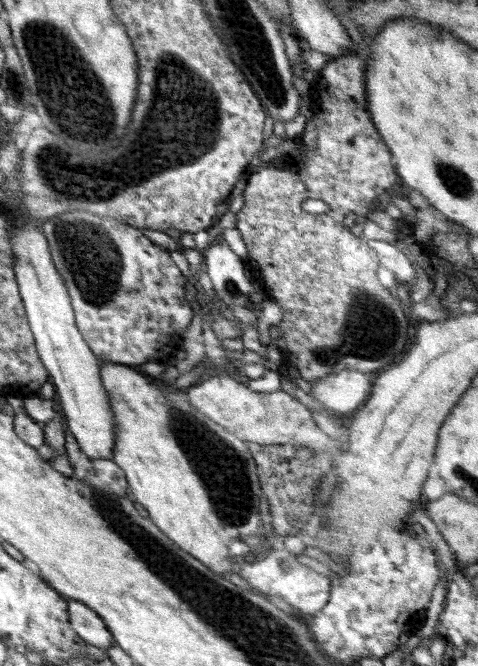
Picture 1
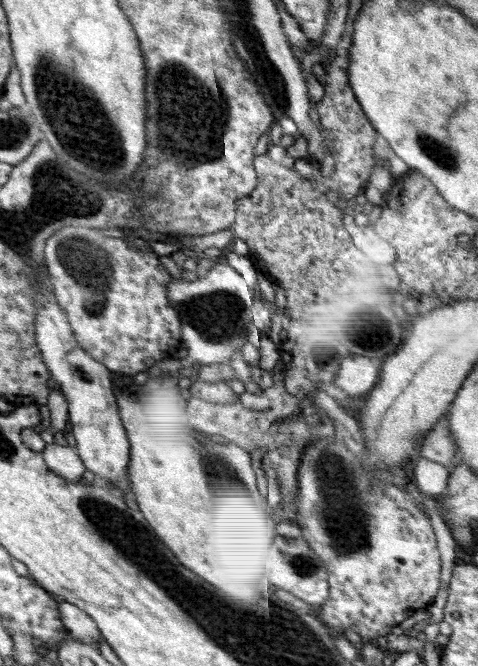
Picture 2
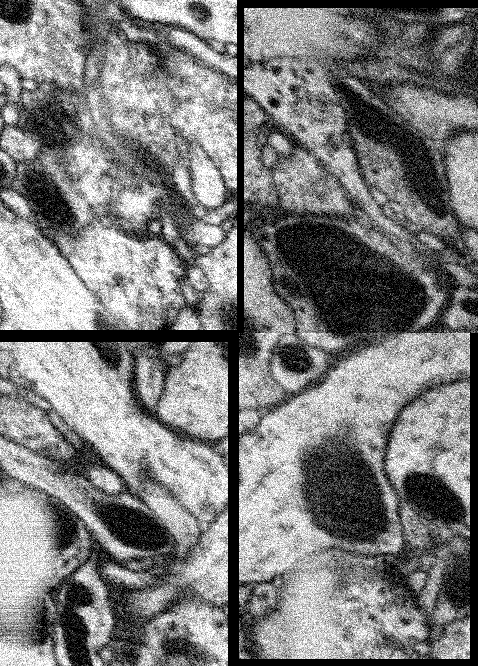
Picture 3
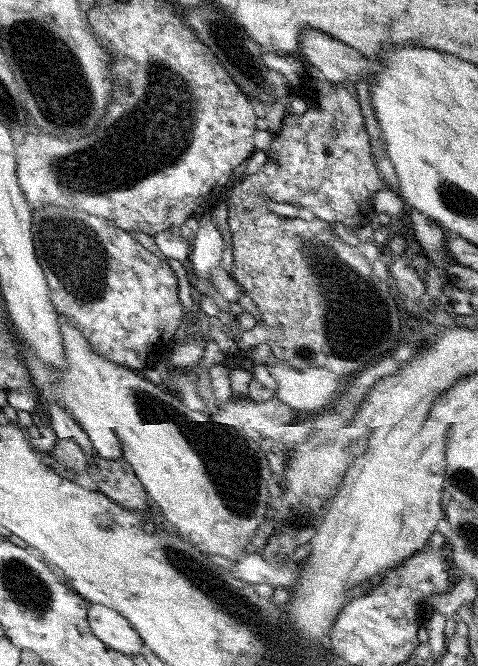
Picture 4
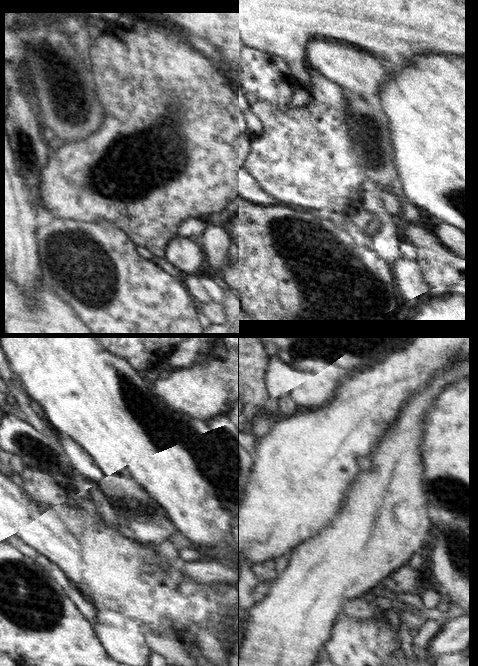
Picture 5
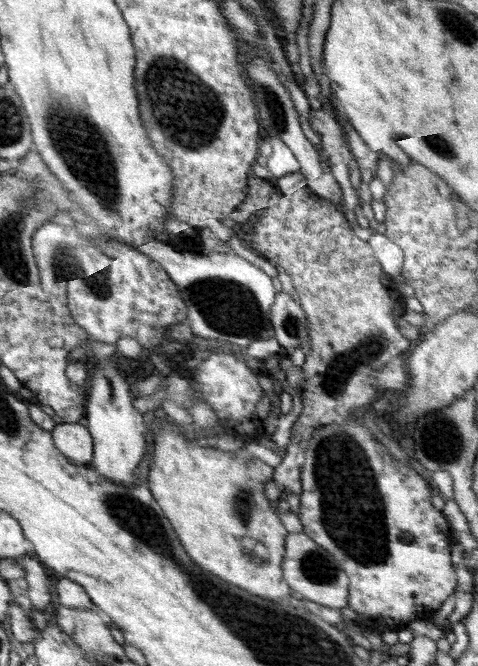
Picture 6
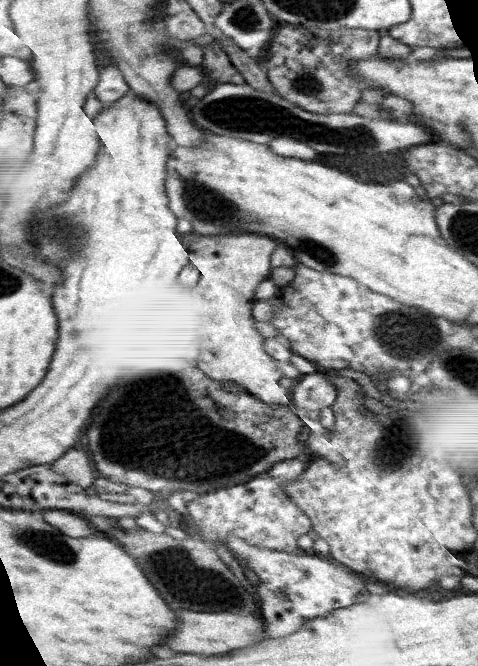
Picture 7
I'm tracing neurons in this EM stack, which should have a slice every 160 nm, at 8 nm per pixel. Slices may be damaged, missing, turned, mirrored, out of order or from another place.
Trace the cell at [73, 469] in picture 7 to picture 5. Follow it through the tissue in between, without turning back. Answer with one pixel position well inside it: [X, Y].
[408, 274]

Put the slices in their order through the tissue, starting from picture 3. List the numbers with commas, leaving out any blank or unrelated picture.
3, 7, 5, 4, 1, 2, 6

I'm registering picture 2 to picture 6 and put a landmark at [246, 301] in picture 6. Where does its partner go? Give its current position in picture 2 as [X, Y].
[235, 315]

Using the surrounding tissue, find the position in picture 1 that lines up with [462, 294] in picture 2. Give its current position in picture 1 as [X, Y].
[463, 304]

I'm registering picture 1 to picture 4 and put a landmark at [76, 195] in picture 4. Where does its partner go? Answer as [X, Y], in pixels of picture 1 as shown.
[90, 193]

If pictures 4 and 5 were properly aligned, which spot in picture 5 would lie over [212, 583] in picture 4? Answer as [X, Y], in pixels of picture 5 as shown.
[206, 585]

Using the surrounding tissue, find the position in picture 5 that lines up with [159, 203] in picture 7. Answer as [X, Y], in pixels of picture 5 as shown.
[252, 471]

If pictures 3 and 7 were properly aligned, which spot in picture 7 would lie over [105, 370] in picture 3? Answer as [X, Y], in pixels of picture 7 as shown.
[329, 244]

